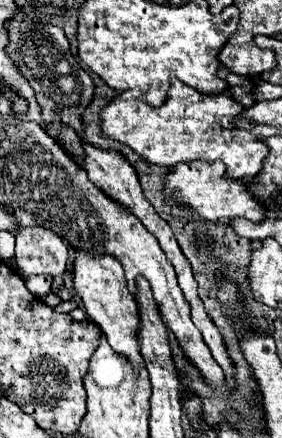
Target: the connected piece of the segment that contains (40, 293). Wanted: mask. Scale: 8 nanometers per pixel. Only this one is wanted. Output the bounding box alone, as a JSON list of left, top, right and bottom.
[24,275,52,297]

